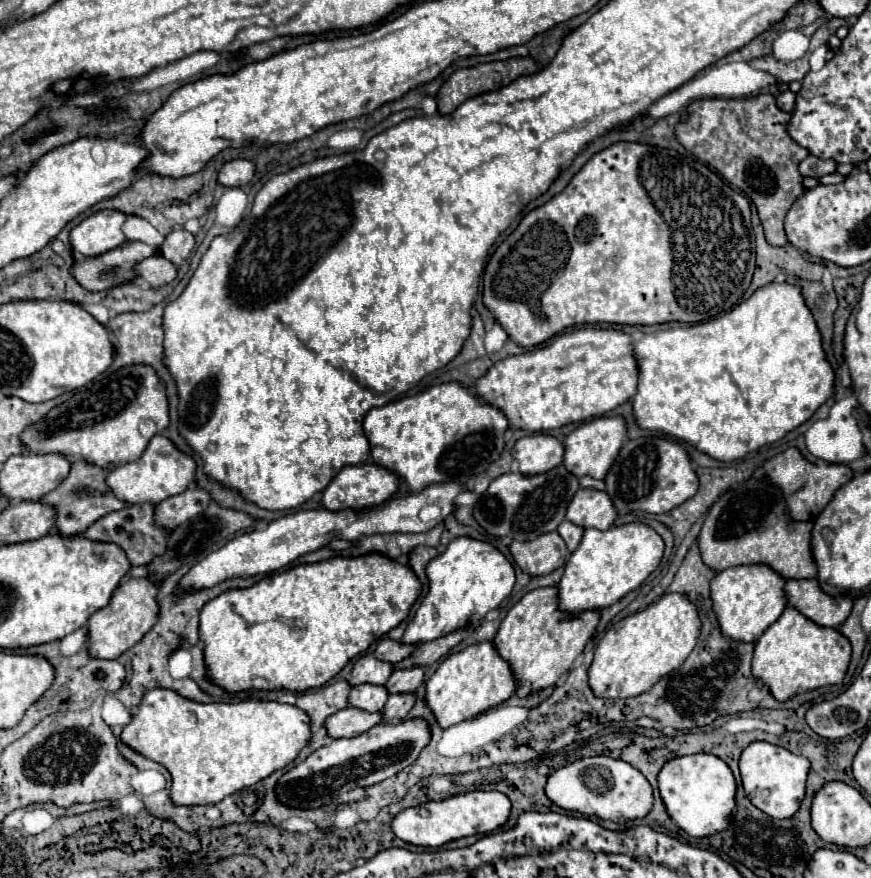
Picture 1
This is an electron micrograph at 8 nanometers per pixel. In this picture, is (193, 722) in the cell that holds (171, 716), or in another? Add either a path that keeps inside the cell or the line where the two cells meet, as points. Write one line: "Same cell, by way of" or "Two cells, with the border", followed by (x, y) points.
Same cell, by way of (182, 722)

